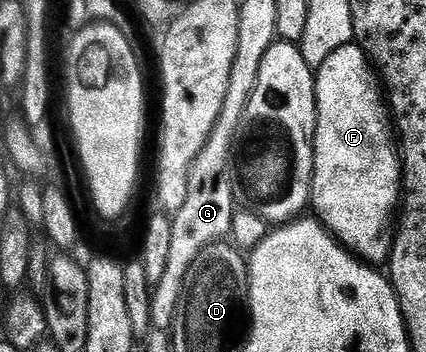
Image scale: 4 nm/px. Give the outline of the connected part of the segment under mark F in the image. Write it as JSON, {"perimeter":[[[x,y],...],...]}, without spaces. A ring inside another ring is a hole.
{"perimeter":[[[351,44],[337,49],[333,58],[317,67],[315,86],[318,118],[314,133],[314,183],[310,185],[313,213],[347,250],[371,264],[385,263],[394,247],[396,211],[400,206],[404,175],[392,129],[392,114],[384,101],[379,75],[362,47]]]}

